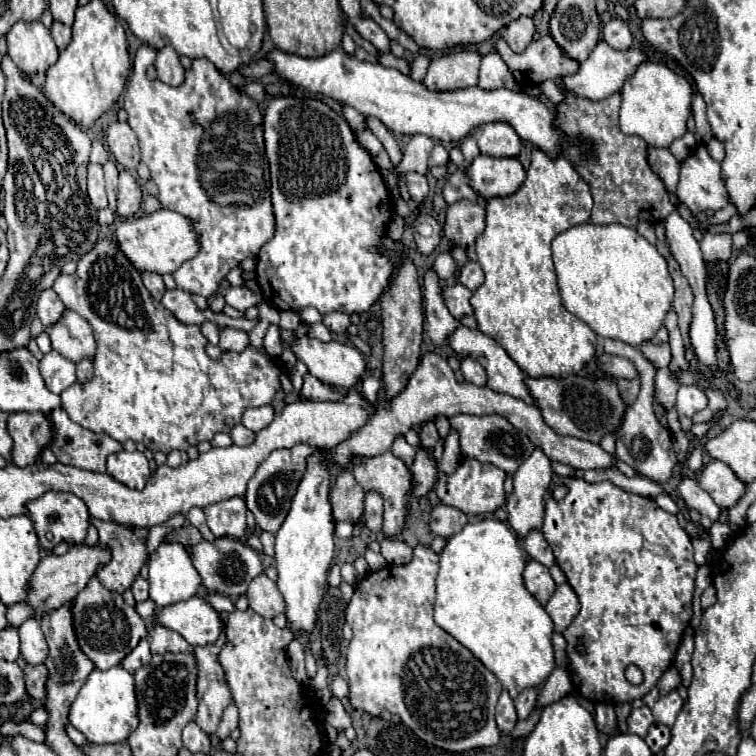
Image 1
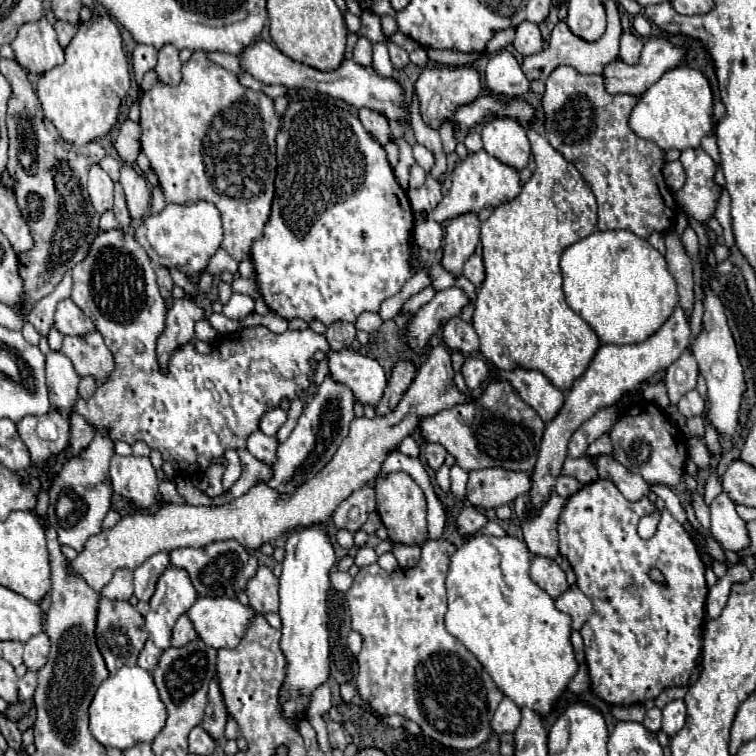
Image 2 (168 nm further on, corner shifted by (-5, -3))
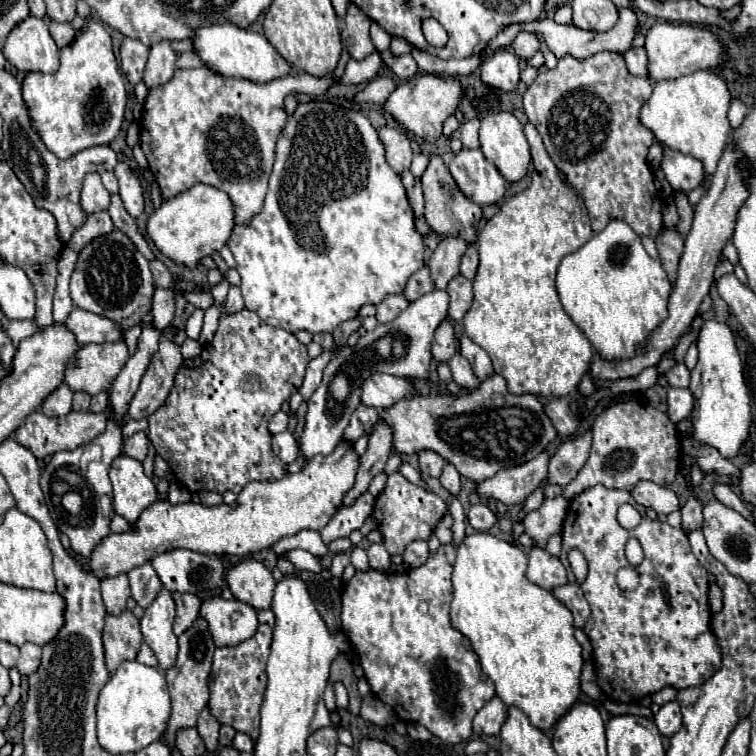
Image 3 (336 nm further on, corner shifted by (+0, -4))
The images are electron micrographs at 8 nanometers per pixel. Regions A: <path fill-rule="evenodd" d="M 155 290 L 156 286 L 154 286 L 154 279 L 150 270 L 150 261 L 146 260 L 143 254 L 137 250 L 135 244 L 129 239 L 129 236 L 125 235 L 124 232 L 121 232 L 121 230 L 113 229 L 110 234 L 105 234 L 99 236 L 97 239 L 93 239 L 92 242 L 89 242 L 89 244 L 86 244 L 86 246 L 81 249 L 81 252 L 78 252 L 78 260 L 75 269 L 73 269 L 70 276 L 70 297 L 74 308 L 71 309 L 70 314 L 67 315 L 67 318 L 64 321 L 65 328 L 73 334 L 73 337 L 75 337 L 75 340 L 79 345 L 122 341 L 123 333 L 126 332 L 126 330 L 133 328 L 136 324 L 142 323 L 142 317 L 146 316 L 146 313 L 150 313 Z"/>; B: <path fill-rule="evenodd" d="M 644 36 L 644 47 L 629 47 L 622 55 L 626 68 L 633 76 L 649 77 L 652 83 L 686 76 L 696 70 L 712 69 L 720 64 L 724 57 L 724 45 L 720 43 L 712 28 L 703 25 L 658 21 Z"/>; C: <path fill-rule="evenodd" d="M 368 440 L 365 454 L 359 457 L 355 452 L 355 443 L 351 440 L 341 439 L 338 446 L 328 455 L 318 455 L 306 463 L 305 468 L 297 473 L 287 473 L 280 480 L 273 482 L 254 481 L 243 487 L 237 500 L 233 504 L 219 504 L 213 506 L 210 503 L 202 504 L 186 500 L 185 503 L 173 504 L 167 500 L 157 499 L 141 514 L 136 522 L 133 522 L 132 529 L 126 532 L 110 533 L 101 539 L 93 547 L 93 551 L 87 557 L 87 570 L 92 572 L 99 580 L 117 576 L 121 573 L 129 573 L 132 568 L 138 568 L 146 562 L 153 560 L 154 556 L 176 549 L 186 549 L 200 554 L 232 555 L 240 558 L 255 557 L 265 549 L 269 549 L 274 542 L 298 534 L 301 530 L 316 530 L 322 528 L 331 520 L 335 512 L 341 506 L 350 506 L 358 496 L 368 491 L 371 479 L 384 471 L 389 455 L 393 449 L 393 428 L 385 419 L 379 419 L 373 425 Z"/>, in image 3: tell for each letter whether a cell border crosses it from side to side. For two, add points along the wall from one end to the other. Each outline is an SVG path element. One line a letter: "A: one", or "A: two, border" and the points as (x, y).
A: two, border (74, 307), (78, 306), (86, 311), (97, 313), (110, 319), (122, 333)
B: two, border (644, 47), (647, 62), (648, 76)
C: two, border (360, 457), (354, 483), (344, 494), (342, 505)

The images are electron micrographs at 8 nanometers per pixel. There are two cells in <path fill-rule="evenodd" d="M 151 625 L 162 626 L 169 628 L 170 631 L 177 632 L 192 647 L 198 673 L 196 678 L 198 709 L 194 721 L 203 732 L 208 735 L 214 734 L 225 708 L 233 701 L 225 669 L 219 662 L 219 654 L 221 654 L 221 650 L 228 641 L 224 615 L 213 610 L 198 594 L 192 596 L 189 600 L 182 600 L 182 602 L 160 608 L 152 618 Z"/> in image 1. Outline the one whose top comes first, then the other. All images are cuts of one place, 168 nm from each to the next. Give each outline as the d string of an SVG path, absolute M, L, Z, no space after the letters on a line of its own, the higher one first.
M192 596L156 611L151 625L169 628L192 646L213 644L221 635L224 615L200 598Z
M225 623L222 625L221 635L213 644L207 644L206 646L192 646L192 654L195 659L197 668L196 678L196 698L198 700L198 709L194 721L197 726L206 732L208 735L214 734L217 731L218 724L221 720L225 708L233 701L233 695L227 683L227 677L225 675L225 669L221 662L219 662L219 654L225 644L227 644L227 629Z

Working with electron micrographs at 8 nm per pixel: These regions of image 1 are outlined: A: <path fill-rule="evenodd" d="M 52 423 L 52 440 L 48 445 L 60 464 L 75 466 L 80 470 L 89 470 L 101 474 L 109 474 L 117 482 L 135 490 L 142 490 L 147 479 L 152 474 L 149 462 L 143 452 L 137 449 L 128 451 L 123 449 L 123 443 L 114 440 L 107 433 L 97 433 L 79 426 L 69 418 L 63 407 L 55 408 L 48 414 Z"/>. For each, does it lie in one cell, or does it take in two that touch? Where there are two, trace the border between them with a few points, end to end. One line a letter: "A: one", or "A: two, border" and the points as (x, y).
A: two, border (123, 449), (112, 452), (106, 458), (106, 472)

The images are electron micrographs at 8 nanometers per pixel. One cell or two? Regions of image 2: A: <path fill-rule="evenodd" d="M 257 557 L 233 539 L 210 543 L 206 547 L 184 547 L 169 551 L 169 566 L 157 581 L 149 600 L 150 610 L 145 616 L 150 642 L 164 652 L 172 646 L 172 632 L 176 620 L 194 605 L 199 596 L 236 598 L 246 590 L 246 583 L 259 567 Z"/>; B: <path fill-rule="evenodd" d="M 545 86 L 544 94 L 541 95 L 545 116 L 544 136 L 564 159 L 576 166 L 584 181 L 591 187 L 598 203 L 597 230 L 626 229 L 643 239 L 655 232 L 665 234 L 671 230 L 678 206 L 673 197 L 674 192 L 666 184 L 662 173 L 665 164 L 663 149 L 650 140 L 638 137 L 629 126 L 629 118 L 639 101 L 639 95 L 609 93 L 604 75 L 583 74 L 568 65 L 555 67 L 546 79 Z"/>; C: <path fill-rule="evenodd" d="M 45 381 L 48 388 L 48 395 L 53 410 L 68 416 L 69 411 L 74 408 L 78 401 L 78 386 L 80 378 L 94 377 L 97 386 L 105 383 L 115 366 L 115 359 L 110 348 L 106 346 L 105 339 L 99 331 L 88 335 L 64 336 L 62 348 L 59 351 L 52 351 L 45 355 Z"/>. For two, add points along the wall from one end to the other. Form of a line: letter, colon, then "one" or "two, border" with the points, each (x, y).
A: two, border (169, 566), (173, 565), (178, 569), (184, 570), (188, 575), (191, 585), (199, 595)
B: one
C: two, border (58, 351), (71, 362), (73, 369), (80, 377)

